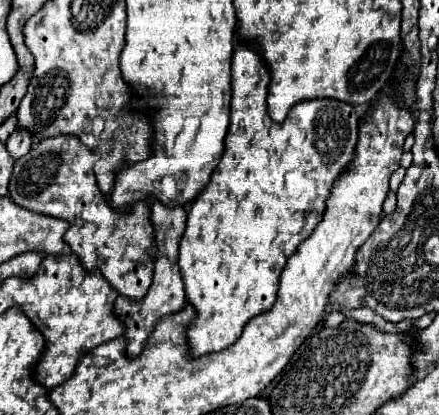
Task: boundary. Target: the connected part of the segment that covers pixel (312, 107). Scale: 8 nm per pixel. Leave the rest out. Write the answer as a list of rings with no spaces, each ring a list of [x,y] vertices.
[[[238,42],[236,48],[234,48],[234,56],[232,56],[232,106],[230,106],[230,126],[228,126],[228,134],[226,134],[226,140],[224,140],[224,154],[222,154],[222,160],[218,164],[218,168],[212,172],[210,176],[210,182],[206,184],[206,188],[194,198],[190,210],[188,210],[188,222],[186,222],[186,232],[180,240],[180,256],[178,256],[178,266],[180,266],[180,272],[182,272],[182,278],[184,278],[184,284],[186,284],[186,300],[190,304],[194,304],[198,316],[196,320],[190,324],[190,334],[188,334],[188,340],[190,340],[190,354],[194,356],[202,356],[202,354],[208,354],[208,352],[218,352],[218,350],[224,350],[228,348],[230,344],[234,344],[238,340],[238,336],[242,334],[242,328],[244,324],[258,316],[258,314],[264,314],[272,308],[274,300],[276,300],[276,292],[278,292],[278,278],[280,278],[280,272],[288,260],[288,256],[294,254],[294,250],[298,248],[298,244],[302,240],[306,240],[312,230],[316,228],[316,224],[320,222],[322,214],[324,214],[324,208],[326,208],[326,198],[330,194],[330,188],[332,188],[332,182],[334,178],[346,168],[346,164],[350,164],[352,160],[352,154],[354,154],[354,146],[356,146],[356,140],[358,140],[358,110],[356,106],[352,104],[342,104],[340,100],[330,100],[330,98],[318,98],[318,100],[302,100],[298,104],[294,104],[294,108],[290,108],[288,116],[284,122],[274,122],[270,116],[268,116],[268,110],[266,110],[266,94],[268,94],[268,86],[270,86],[270,70],[258,50],[256,44],[246,44],[246,42]]]

